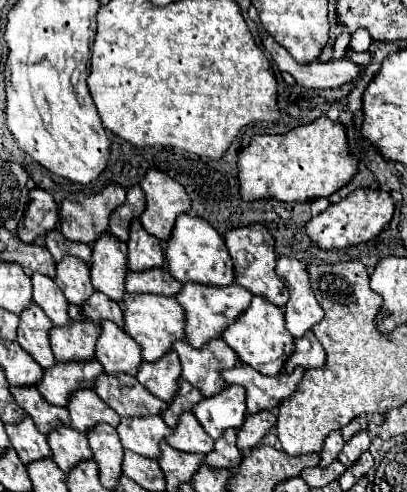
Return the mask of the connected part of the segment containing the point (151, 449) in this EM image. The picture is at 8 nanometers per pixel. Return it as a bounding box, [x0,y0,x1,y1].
[115,416,171,458]

